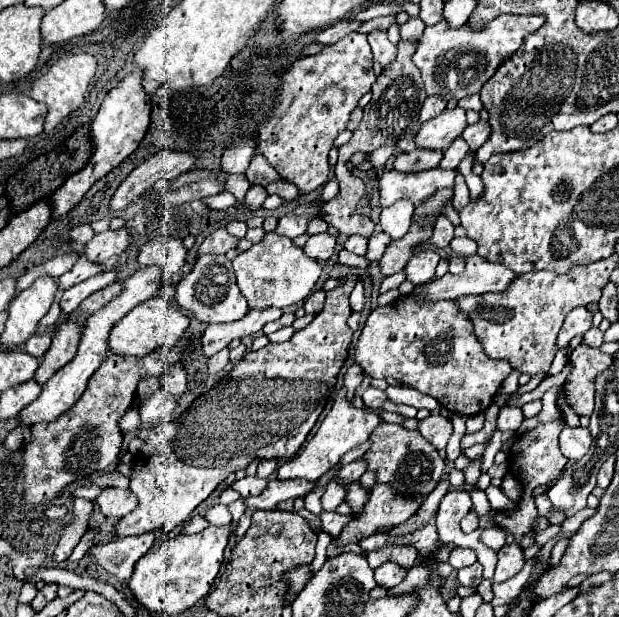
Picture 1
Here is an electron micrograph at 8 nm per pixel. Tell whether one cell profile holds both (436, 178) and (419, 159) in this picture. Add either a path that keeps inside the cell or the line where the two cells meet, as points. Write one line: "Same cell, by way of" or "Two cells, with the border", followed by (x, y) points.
Two cells, with the border (394, 168), (397, 171), (400, 171), (401, 173), (411, 174), (420, 173), (421, 171), (428, 171), (439, 166)

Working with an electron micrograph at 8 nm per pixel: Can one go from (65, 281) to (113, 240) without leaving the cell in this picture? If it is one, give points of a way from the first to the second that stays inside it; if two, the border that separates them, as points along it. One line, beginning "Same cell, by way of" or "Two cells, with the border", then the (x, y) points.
Two cells, with the border (81, 256), (86, 257), (89, 261), (91, 261), (91, 263), (96, 263), (97, 265), (102, 265), (105, 267)

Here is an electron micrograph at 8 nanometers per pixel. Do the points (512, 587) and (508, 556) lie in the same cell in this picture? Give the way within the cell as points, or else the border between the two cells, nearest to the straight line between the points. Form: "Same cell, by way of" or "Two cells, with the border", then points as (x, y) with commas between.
Two cells, with the border (492, 583), (503, 583), (503, 581), (507, 581), (507, 579), (511, 579), (511, 577), (514, 577), (523, 568), (523, 565), (525, 564), (526, 560)

